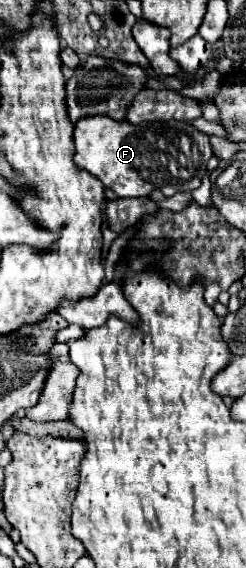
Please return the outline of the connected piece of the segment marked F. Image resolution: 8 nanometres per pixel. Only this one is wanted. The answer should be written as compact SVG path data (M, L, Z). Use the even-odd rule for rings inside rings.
M106 116L80 118L74 126L74 144L76 154L74 162L94 174L106 188L110 188L118 198L130 196L148 196L152 190L162 190L164 196L174 196L176 192L192 192L200 186L200 180L206 174L206 162L212 156L208 136L198 132L188 122L152 122L152 124L128 124L126 120L116 122Z

